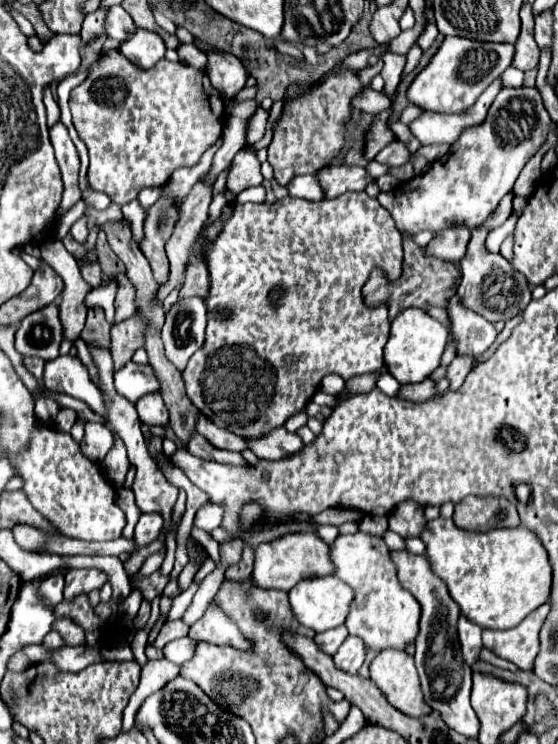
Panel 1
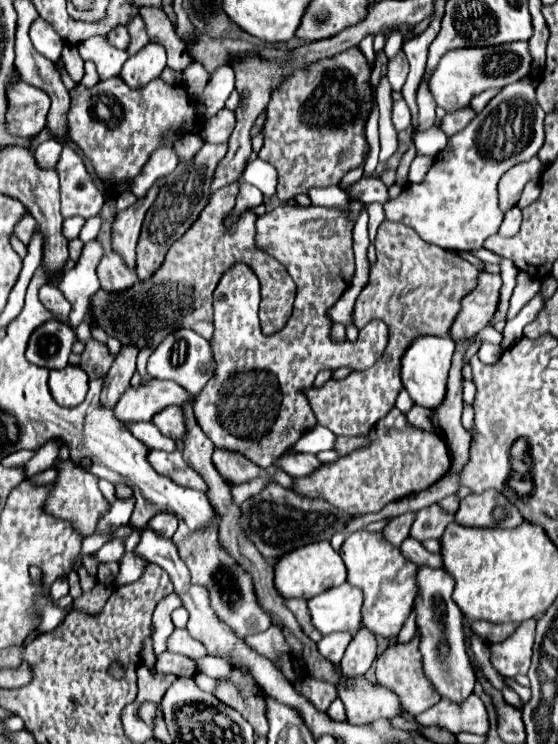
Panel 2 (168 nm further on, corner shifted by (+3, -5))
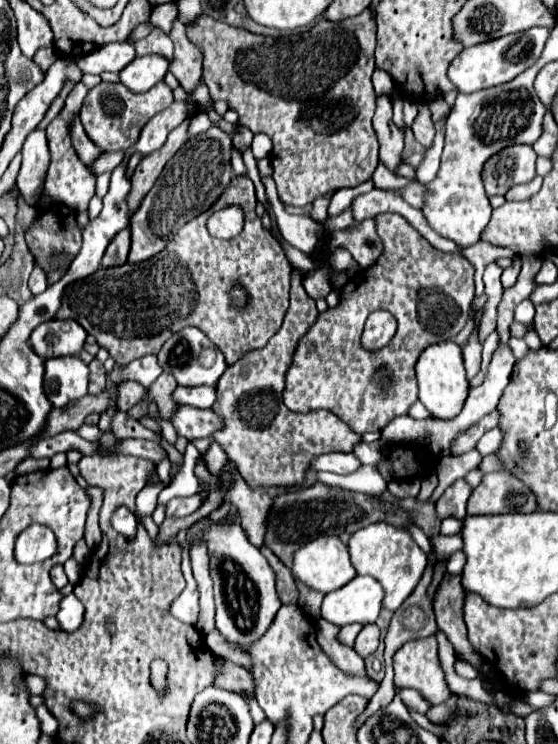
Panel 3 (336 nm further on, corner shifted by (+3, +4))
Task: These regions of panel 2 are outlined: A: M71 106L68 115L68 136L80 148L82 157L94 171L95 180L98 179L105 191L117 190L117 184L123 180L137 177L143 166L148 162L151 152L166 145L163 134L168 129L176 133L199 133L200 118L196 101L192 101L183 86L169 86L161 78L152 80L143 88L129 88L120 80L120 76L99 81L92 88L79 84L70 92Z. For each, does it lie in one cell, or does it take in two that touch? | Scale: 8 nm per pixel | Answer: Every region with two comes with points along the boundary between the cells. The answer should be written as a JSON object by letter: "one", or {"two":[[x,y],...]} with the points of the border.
{"A":"one"}

